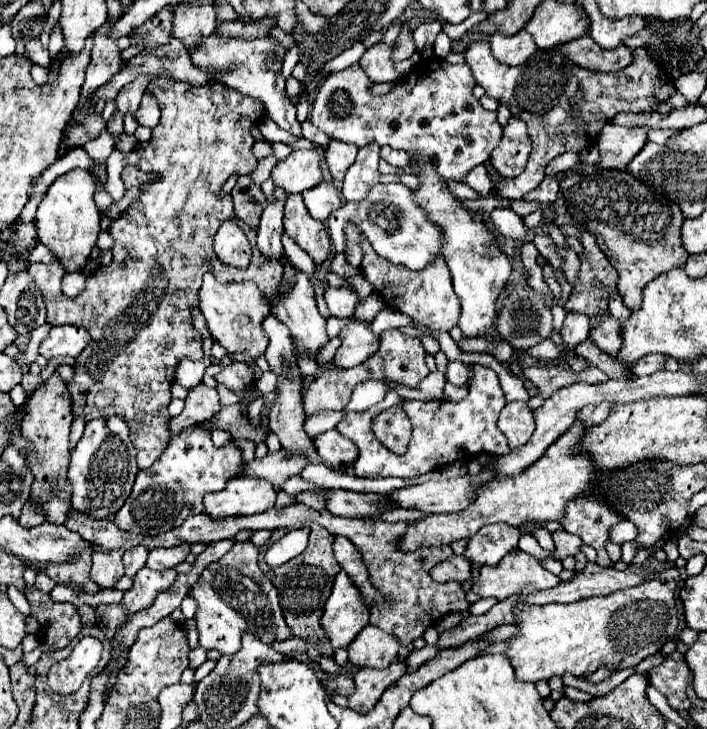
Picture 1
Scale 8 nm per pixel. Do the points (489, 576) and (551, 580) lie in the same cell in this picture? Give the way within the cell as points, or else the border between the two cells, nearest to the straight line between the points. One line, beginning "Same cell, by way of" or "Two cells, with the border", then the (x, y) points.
Same cell, by way of (520, 575)

